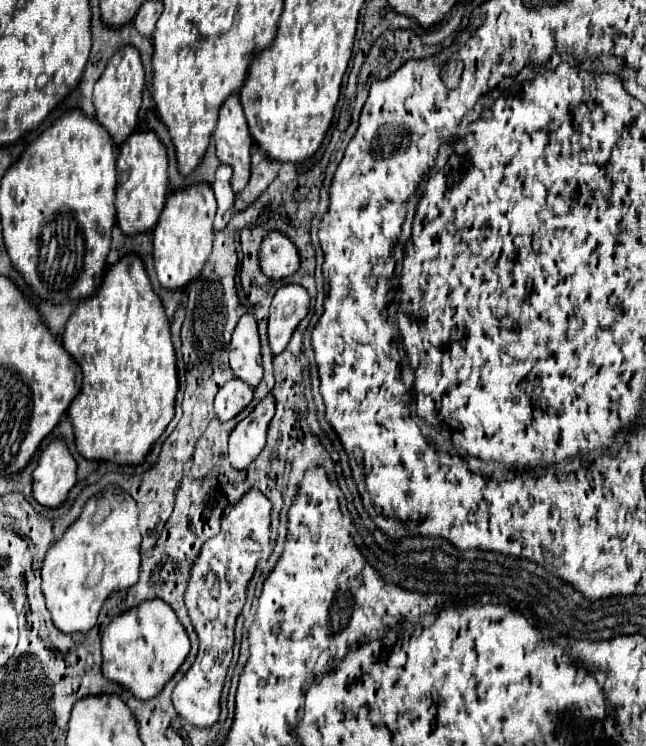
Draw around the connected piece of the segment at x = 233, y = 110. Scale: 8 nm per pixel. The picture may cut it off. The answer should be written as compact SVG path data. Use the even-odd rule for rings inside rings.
M231 94L221 106L213 140L217 148L217 158L233 168L233 190L241 192L249 180L249 158L253 138L249 134L237 94Z

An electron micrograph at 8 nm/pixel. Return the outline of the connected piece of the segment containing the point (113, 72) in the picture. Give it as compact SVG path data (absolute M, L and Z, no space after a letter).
M133 46L121 48L105 66L101 78L95 84L93 90L93 104L95 104L95 118L99 124L107 128L115 144L123 144L137 128L137 112L141 106L141 92L143 92L143 64L139 50Z

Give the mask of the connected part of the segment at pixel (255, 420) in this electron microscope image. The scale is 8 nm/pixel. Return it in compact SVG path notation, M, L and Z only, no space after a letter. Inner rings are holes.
M267 394L229 436L229 460L235 470L247 468L265 446L267 426L275 414L275 400Z

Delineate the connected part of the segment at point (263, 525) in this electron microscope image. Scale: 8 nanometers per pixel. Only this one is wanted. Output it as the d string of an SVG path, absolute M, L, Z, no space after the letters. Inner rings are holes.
M253 488L233 506L229 516L221 522L221 532L207 540L191 570L191 580L185 592L185 604L199 636L199 654L173 690L173 706L177 714L195 728L207 730L217 724L219 698L223 682L233 658L233 630L235 620L243 610L247 584L253 578L255 566L263 558L271 536L271 502Z

